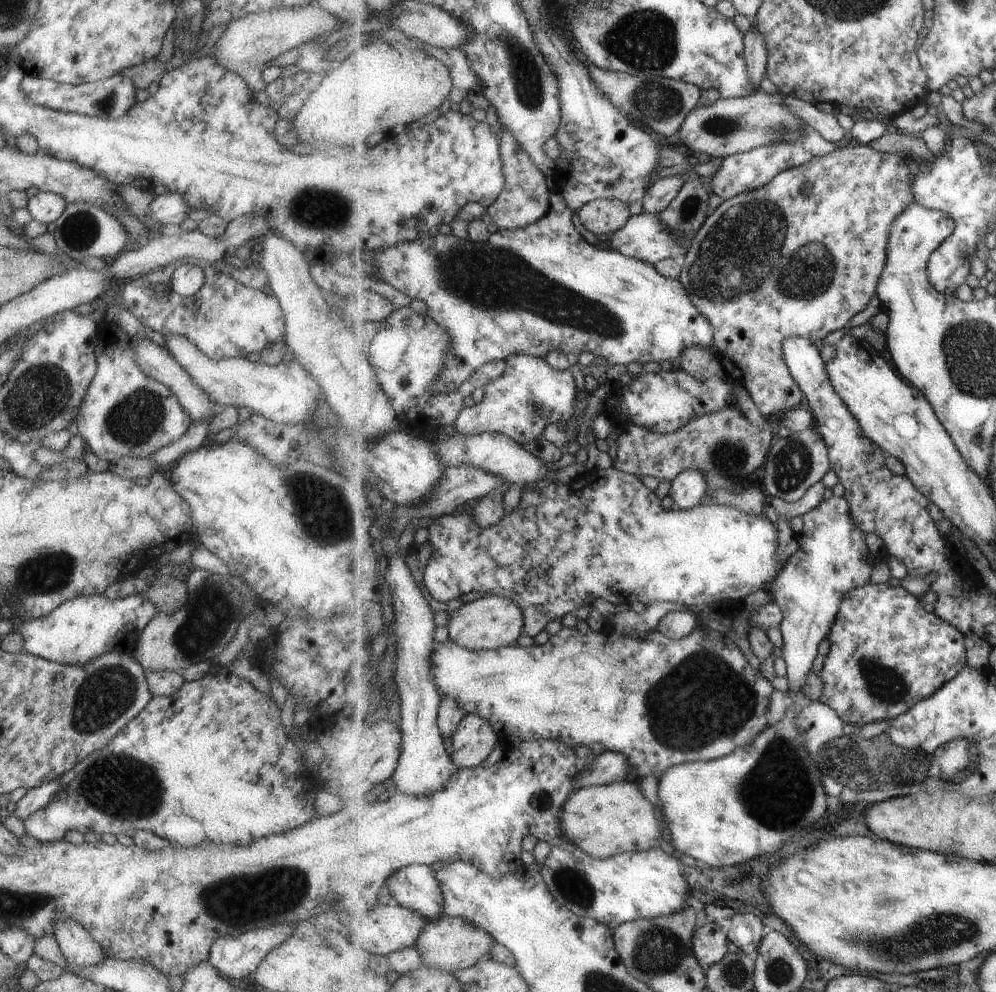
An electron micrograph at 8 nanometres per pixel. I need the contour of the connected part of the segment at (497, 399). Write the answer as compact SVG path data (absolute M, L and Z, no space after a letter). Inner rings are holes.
M516 353L506 358L506 371L501 378L485 386L483 400L465 407L453 425L464 435L496 432L526 445L537 440L547 424L571 420L577 392L574 368L557 370L543 357Z

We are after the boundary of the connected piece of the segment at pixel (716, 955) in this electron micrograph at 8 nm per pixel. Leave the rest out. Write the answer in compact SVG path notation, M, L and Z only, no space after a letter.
M714 920L697 928L693 937L693 948L700 963L708 970L716 962L723 960L729 952L728 934Z

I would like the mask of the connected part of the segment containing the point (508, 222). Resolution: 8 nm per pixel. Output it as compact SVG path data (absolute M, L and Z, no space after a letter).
M504 127L500 149L504 160L506 183L499 198L487 209L487 213L501 229L525 228L545 217L551 208L552 191L547 186L549 177L538 167L538 164L535 164L529 151L520 143L520 140L517 140L514 133Z

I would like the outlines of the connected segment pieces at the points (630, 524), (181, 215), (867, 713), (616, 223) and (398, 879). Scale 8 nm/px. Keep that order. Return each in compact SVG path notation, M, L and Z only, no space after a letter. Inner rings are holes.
M610 466L608 469L592 469L587 471L581 478L572 483L563 485L550 481L542 489L527 489L521 494L520 503L515 509L507 513L497 524L480 527L472 517L473 507L469 511L457 511L456 513L437 517L431 522L430 543L433 544L433 556L426 568L426 585L430 592L430 597L439 602L446 603L463 596L469 592L481 592L489 595L507 597L515 601L523 610L525 623L525 634L537 636L547 628L549 622L562 620L568 614L575 614L579 606L588 608L597 599L605 599L613 604L625 604L629 606L635 604L650 605L652 602L672 602L684 604L692 609L712 610L721 603L742 600L747 594L756 590L769 590L772 582L777 578L781 568L779 568L779 558L777 558L777 527L765 514L750 515L732 506L726 505L697 505L690 509L679 509L673 507L666 510L657 498L653 490L649 490L638 476L626 473L620 468ZM515 535L517 535L517 548L521 546L521 552L517 552L517 562L515 562Z
M167 191L157 195L150 203L147 213L148 221L157 221L161 225L180 224L193 209L188 206L182 196L176 192Z
M886 583L871 584L851 589L846 592L845 598L840 604L840 614L837 615L836 623L832 626L830 635L827 637L831 642L830 651L826 655L821 674L824 680L824 693L820 698L825 704L832 706L845 722L859 726L867 723L895 719L900 714L905 714L910 708L923 699L928 699L934 692L937 692L945 683L948 683L954 676L957 676L968 666L966 636L958 628L955 628L949 621L943 620L935 612L927 612L924 604L912 592L902 586L893 587Z
M597 199L581 209L583 224L600 238L620 231L631 218L629 205L619 199Z
M412 864L400 868L386 884L392 902L420 912L428 921L444 914L444 891L434 867Z

